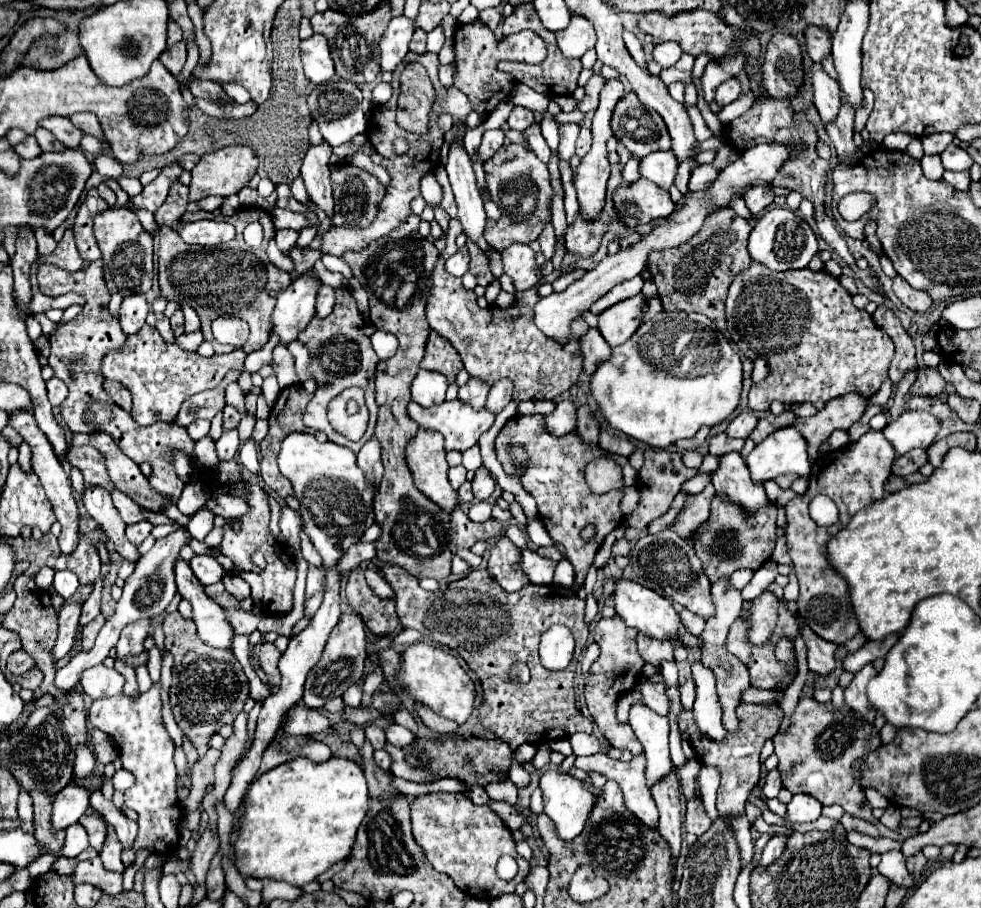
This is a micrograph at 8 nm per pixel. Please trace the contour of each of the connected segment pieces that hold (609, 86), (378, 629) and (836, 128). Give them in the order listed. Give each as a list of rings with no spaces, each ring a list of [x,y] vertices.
[[[608,80],[602,94],[600,94],[600,106],[596,110],[596,116],[592,120],[592,134],[590,134],[590,128],[588,126],[582,126],[580,128],[580,136],[578,136],[578,142],[576,142],[576,154],[582,158],[588,150],[588,154],[580,160],[580,164],[576,166],[574,170],[574,176],[572,176],[572,182],[574,182],[574,188],[576,188],[576,194],[578,194],[578,202],[580,202],[580,214],[584,220],[592,222],[592,220],[598,220],[602,208],[604,208],[604,198],[606,198],[606,182],[608,182],[608,176],[610,176],[610,162],[606,158],[606,140],[612,136],[612,130],[610,130],[610,116],[612,116],[612,110],[616,106],[616,102],[624,96],[624,86],[622,82],[618,80]]]
[[[356,568],[348,574],[346,598],[348,604],[354,608],[354,612],[358,612],[358,616],[362,618],[364,626],[378,638],[384,638],[398,628],[400,620],[396,614],[396,600],[378,598],[370,590],[362,568]]]
[[[842,102],[840,110],[838,110],[838,118],[834,118],[834,122],[830,122],[830,126],[826,126],[826,132],[832,138],[840,160],[846,162],[846,164],[856,164],[856,160],[858,160],[854,156],[856,144],[852,140],[854,112],[856,110],[850,110],[850,106],[846,106],[846,102]]]

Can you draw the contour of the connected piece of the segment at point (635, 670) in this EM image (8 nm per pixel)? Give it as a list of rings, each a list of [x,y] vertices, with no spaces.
[[[618,616],[612,618],[602,618],[596,624],[594,630],[594,640],[600,646],[600,656],[598,660],[592,664],[590,668],[590,676],[584,682],[584,698],[586,698],[586,706],[596,722],[596,726],[600,728],[602,736],[612,744],[612,748],[620,748],[620,750],[630,750],[634,756],[642,754],[642,744],[638,742],[638,738],[634,736],[630,724],[620,724],[616,720],[616,700],[632,690],[640,678],[642,678],[642,668],[646,662],[642,662],[642,656],[638,654],[636,648],[636,630],[628,628]]]

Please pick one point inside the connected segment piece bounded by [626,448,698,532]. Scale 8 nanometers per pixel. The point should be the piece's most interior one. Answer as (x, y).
(659, 480)

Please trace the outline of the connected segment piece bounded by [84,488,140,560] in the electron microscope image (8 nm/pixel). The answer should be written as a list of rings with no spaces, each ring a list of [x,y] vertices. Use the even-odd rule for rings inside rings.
[[[88,488],[84,494],[84,506],[88,510],[88,514],[102,526],[102,530],[108,534],[108,538],[114,542],[118,554],[122,558],[128,560],[136,560],[140,554],[136,550],[134,544],[128,542],[128,538],[124,536],[124,528],[126,524],[122,522],[116,506],[112,504],[110,494],[106,494],[106,490],[102,488]]]

